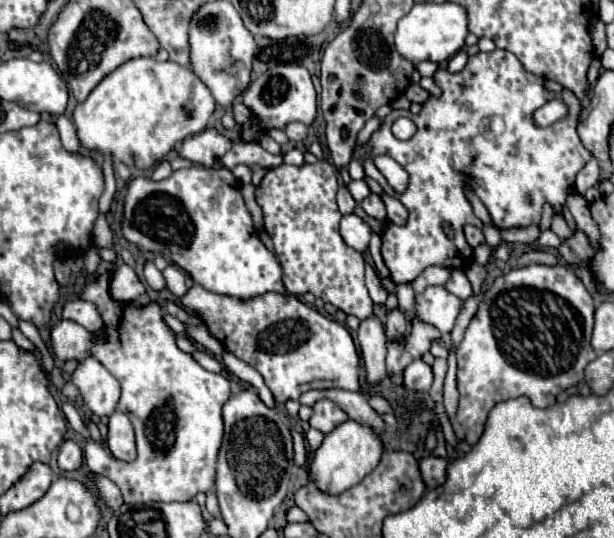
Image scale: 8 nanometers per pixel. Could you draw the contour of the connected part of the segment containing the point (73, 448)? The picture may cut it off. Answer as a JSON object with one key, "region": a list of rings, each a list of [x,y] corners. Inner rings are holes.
{"region":[[[64,440],[58,452],[58,468],[70,472],[70,470],[78,470],[82,464],[84,464],[84,456],[78,444],[72,440]]]}

